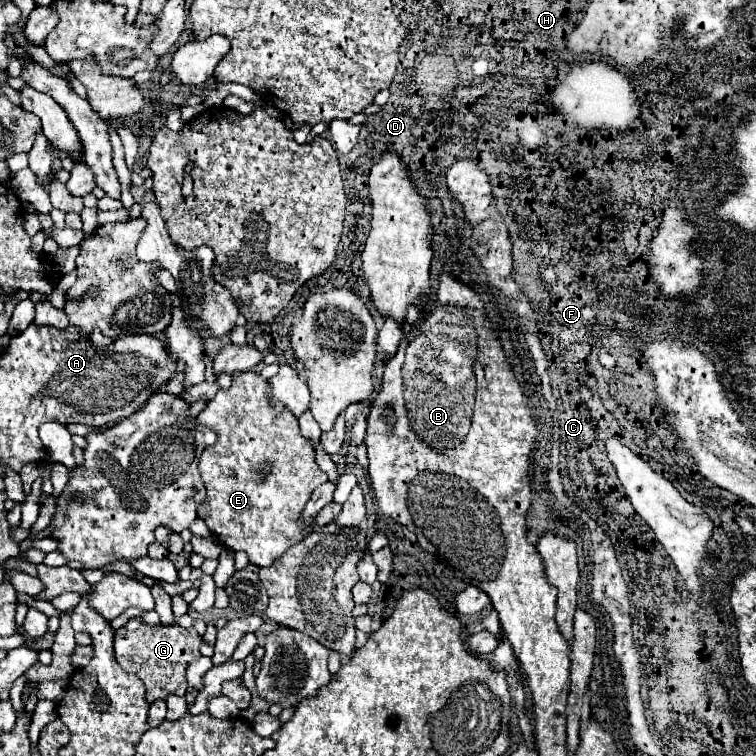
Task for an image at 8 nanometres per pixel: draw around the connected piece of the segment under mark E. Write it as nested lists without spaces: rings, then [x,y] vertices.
[[[255,371],[235,373],[231,387],[219,389],[201,411],[199,423],[215,429],[219,439],[199,459],[207,495],[197,515],[221,545],[245,551],[257,567],[269,567],[273,559],[305,539],[301,511],[311,491],[327,481],[315,461],[315,449],[301,435],[297,417],[271,399],[269,381]]]

